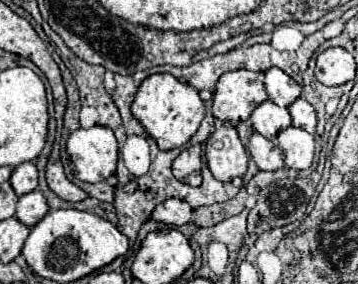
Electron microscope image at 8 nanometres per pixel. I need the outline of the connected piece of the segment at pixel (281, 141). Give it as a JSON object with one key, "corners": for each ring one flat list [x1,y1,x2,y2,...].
{"corners":[[286,128,278,134,278,146,284,152,284,162,288,168,304,170,310,168,314,158,314,136,302,128]]}

